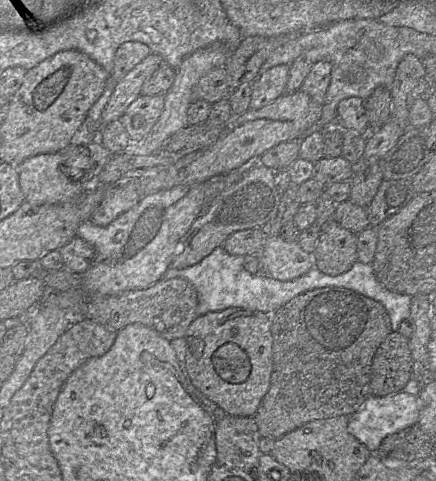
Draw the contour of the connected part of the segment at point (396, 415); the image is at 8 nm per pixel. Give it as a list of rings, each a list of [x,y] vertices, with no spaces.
[[[400,391],[385,397],[370,395],[361,409],[349,416],[348,431],[370,452],[376,452],[386,437],[418,424],[420,411],[420,399],[414,391]]]

